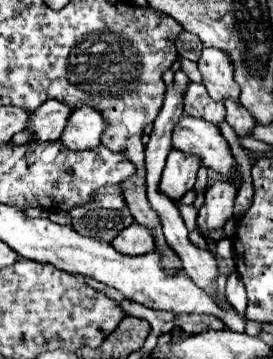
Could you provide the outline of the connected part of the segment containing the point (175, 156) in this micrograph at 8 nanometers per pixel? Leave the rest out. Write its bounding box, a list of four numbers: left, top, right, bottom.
[160,149,202,203]

